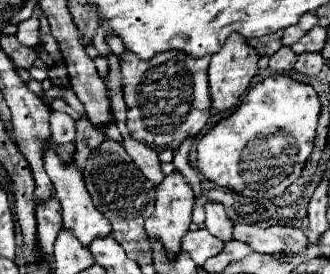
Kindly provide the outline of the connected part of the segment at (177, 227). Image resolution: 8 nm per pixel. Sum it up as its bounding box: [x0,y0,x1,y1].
[146,171,196,255]

